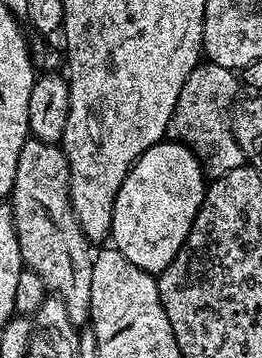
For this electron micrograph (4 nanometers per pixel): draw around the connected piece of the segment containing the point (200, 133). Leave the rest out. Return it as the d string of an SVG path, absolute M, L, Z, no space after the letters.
M203 61L188 74L187 81L179 91L179 99L169 122L168 136L192 148L210 178L225 176L231 169L246 164L245 154L233 133L233 108L242 89L243 85L236 72L226 66Z

